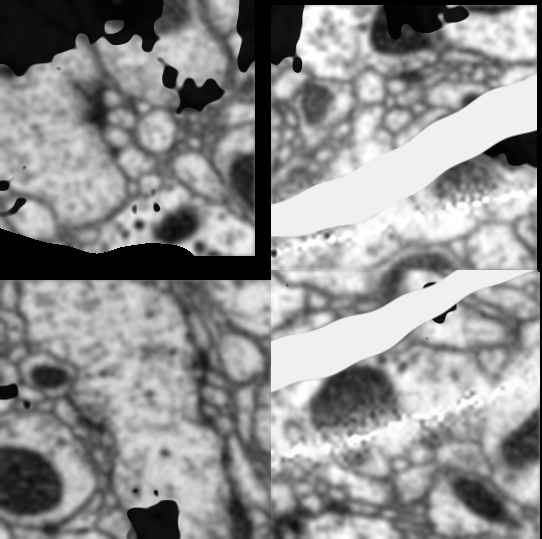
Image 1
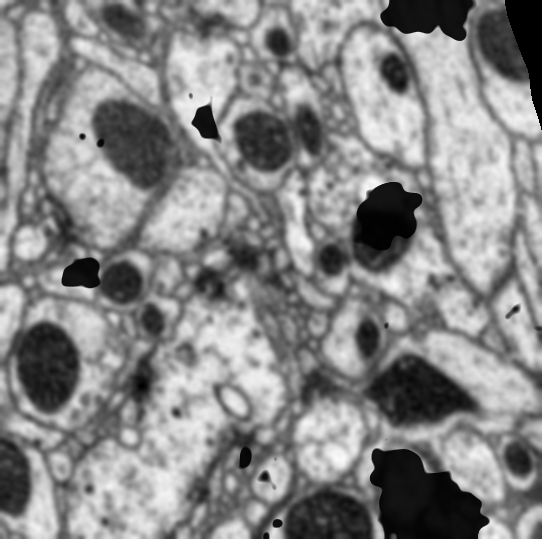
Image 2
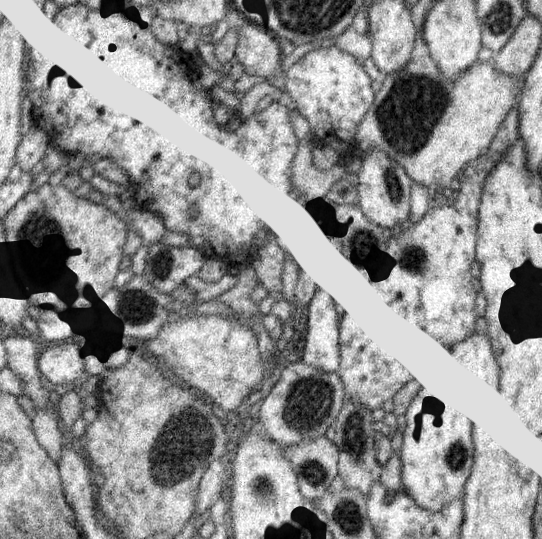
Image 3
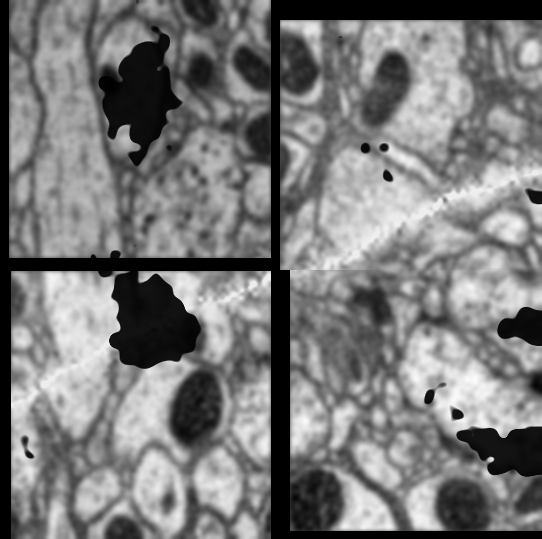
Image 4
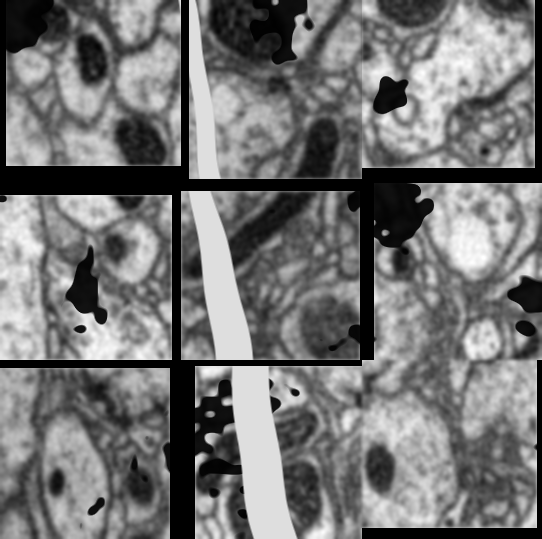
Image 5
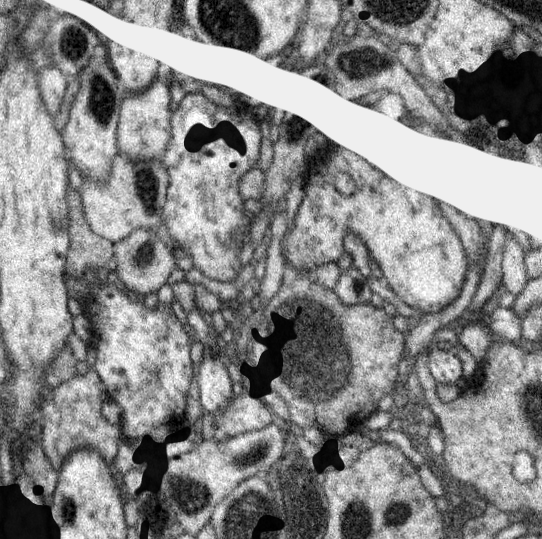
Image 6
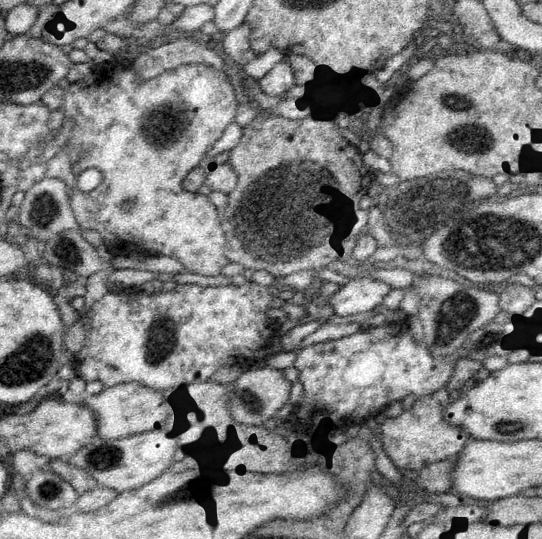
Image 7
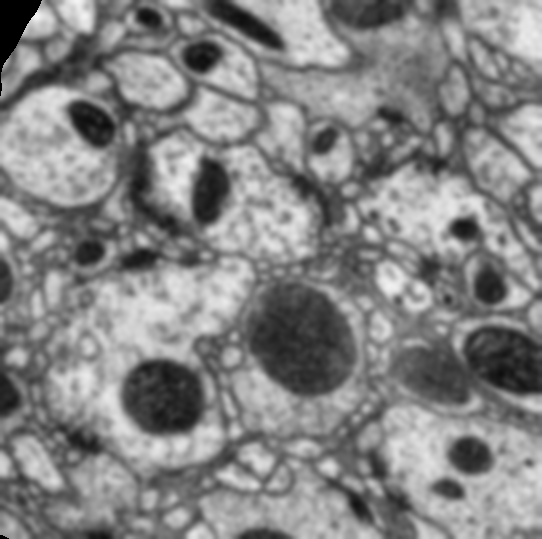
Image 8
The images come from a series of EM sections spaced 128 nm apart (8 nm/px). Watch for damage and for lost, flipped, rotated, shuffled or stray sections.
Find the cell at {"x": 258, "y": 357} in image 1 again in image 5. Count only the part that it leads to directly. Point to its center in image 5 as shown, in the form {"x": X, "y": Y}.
{"x": 347, "y": 39}

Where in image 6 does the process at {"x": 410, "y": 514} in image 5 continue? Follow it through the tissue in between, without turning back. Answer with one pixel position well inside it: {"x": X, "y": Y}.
{"x": 382, "y": 529}

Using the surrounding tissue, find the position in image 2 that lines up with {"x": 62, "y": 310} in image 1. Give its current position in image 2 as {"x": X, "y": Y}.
{"x": 219, "y": 305}

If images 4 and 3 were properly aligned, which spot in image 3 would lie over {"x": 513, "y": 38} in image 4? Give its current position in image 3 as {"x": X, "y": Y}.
{"x": 43, "y": 497}

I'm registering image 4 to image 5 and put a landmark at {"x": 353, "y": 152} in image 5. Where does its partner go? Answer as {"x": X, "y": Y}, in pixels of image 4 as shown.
{"x": 374, "y": 360}

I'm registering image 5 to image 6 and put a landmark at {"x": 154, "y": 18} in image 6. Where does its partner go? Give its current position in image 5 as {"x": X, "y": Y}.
{"x": 144, "y": 18}

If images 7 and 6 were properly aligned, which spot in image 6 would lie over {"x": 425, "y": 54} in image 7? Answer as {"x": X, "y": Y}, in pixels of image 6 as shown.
{"x": 447, "y": 505}

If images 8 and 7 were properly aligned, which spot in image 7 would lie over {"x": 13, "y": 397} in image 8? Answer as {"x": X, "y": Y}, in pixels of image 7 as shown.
{"x": 25, "y": 82}

